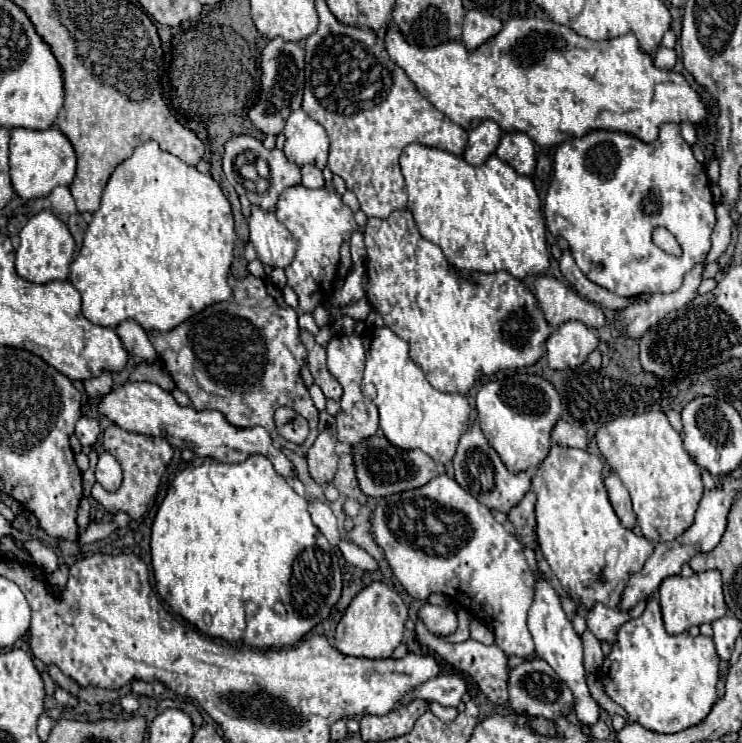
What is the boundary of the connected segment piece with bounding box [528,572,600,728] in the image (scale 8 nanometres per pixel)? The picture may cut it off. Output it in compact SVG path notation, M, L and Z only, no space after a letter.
M538 572L536 576L536 590L534 590L534 602L528 610L528 630L534 638L536 644L536 656L546 660L554 672L570 686L574 698L576 698L576 716L578 722L582 726L594 726L600 720L600 706L592 700L588 686L586 686L586 670L582 666L582 640L576 634L576 630L572 628L572 622L568 620L568 616L562 610L562 602L560 596L556 594L554 586L550 584L550 580L546 580L546 576L542 572Z

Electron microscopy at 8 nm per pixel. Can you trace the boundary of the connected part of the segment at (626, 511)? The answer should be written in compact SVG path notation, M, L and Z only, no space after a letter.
M610 472L606 478L604 478L604 486L606 486L606 492L608 492L608 500L616 512L616 516L620 518L620 522L626 526L626 528L634 528L636 526L636 518L632 514L632 502L630 502L630 494L628 490L624 488L624 484L620 482L620 478Z

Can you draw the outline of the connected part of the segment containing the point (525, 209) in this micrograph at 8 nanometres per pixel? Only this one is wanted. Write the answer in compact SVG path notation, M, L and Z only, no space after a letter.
M408 144L400 154L400 168L408 190L408 210L414 214L418 232L442 248L444 256L462 272L506 270L514 278L538 276L550 266L546 250L546 226L540 212L540 198L530 176L518 174L498 156L490 156L482 166L470 166L462 156L440 148Z

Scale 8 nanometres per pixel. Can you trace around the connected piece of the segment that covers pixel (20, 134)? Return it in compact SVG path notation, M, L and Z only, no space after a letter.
M12 128L10 130L10 178L14 192L22 200L44 198L56 186L72 184L76 174L76 154L68 138L56 130L28 130L28 128Z

